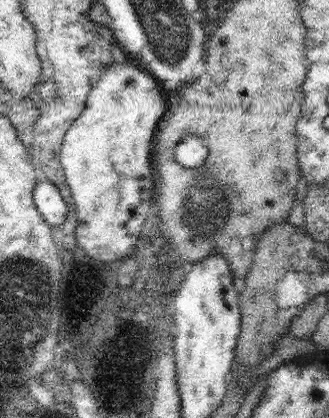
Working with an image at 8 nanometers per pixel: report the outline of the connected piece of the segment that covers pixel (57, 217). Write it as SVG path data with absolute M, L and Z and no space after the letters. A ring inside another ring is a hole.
M41 175L34 186L34 204L38 206L40 214L51 227L58 227L66 222L68 216L66 198L57 185Z

